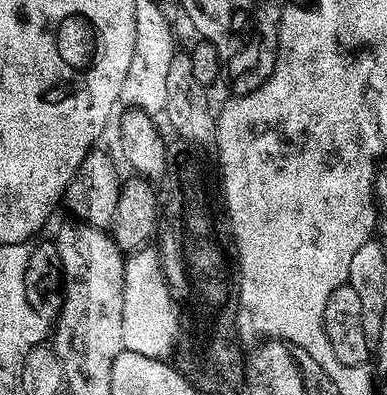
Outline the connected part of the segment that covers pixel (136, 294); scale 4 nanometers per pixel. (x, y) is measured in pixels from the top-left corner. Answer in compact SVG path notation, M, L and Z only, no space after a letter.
M143 246L127 255L124 263L126 273L122 279L122 347L127 352L166 360L178 340L178 308L174 305L171 285L164 275L163 265L158 265L158 256L150 246Z

